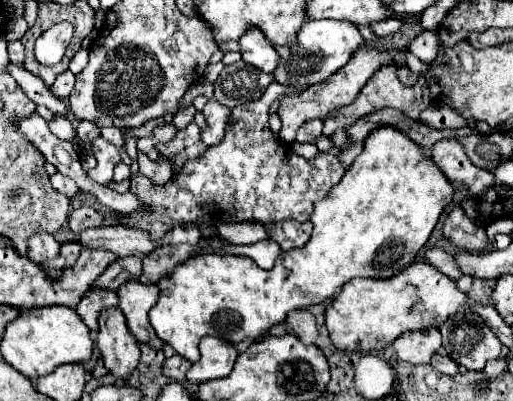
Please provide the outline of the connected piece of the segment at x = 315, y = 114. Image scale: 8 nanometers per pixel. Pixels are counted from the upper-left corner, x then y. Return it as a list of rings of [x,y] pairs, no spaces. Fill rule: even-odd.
[[[362,47],[360,51],[354,53],[354,57],[350,59],[350,63],[346,63],[346,67],[342,67],[342,71],[336,71],[334,75],[330,75],[330,79],[326,79],[326,83],[316,83],[314,87],[308,87],[306,91],[302,93],[294,93],[294,95],[284,95],[278,103],[278,115],[282,119],[282,129],[280,129],[280,137],[288,143],[294,141],[294,135],[296,131],[300,129],[300,125],[304,125],[304,121],[310,121],[310,119],[324,119],[330,111],[334,109],[340,109],[342,105],[350,105],[356,95],[360,93],[360,89],[364,87],[364,83],[382,67],[382,65],[388,65],[388,63],[396,63],[400,69],[398,69],[398,77],[402,79],[402,83],[406,85],[414,85],[416,81],[416,73],[412,73],[408,67],[406,67],[406,61],[404,61],[404,53],[402,51],[384,51],[380,53],[378,49],[372,49],[372,47]]]

